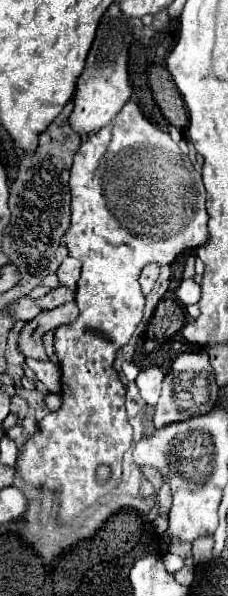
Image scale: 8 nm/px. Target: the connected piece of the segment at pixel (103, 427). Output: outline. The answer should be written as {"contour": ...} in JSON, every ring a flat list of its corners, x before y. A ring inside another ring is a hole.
{"contour":[[128,101,112,123,82,137,70,169,70,191,72,223,66,233,66,243,70,255,82,261,82,275,76,287,80,315,76,321,58,327,54,339,62,369,62,407,42,419,38,433,26,441,18,455,18,471,28,483,60,491,60,517,64,521,78,517,88,505,96,503,120,483,122,455,132,445,133,429,124,409,126,389,112,363,116,351,128,343,143,317,144,295,138,285,142,267,152,262,171,265,184,249,200,247,208,239,208,213,204,207,206,191,200,173,190,163,188,155,180,153,168,133,144,119,134,101],[98,465,108,465,112,471,104,485,96,479]]}

